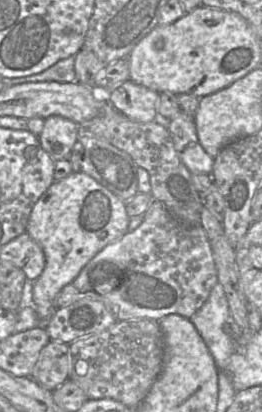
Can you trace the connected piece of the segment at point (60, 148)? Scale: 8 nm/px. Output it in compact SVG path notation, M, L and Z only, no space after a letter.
M61 116L45 118L43 130L38 135L42 148L54 161L67 159L79 136L80 126Z

